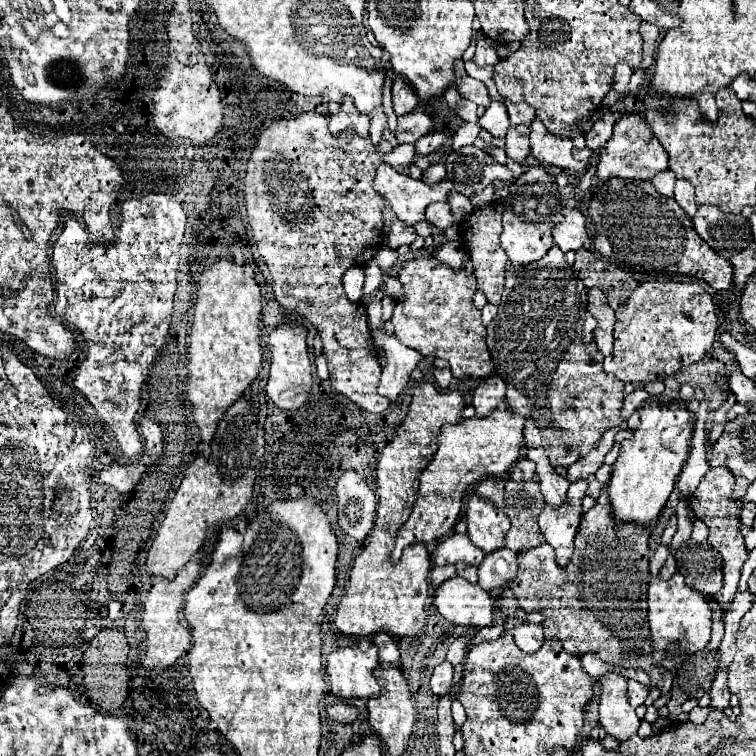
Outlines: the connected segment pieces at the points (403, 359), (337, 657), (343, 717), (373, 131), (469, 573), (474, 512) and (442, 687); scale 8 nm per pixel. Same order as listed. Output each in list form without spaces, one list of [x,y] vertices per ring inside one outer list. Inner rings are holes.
[[[380,330],[372,334],[374,344],[384,348],[384,356],[386,356],[386,366],[382,370],[382,378],[380,378],[380,386],[378,392],[390,400],[396,400],[398,394],[402,392],[402,388],[406,386],[410,372],[418,366],[420,360],[424,360],[424,356],[404,344],[400,344],[400,340],[396,340],[396,336],[384,336]]]
[[[370,644],[368,650],[360,648],[336,648],[328,658],[326,658],[326,672],[330,676],[330,690],[336,698],[362,698],[370,700],[376,698],[380,692],[380,686],[374,678],[374,670],[378,668],[378,648]]]
[[[336,702],[336,704],[332,704],[332,706],[326,708],[326,714],[337,722],[351,723],[352,720],[356,720],[358,710],[352,705],[344,704],[344,702]],[[348,712],[350,712],[350,714],[348,714]]]
[[[376,108],[376,110],[372,112],[372,120],[370,120],[370,140],[372,140],[374,146],[380,144],[384,128],[386,128],[386,116],[384,116],[382,108]]]
[[[456,564],[456,574],[466,578],[468,582],[476,584],[478,582],[478,574],[476,574],[476,566],[470,566],[470,564]]]
[[[470,494],[466,508],[466,524],[468,538],[486,554],[504,548],[504,538],[510,530],[510,520],[492,502],[480,500],[476,494]]]
[[[442,662],[434,668],[432,678],[430,678],[430,688],[434,694],[444,696],[450,692],[452,686],[452,676],[454,676],[454,666],[450,662]]]

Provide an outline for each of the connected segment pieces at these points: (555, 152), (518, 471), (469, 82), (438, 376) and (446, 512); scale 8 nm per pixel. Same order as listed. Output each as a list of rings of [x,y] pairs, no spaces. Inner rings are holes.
[[[538,118],[530,124],[530,146],[532,146],[532,156],[542,166],[552,164],[568,170],[582,170],[584,166],[582,162],[574,160],[572,142],[552,136]]]
[[[522,458],[512,466],[510,478],[516,480],[516,482],[526,482],[526,480],[532,480],[534,472],[536,472],[536,464],[532,460],[528,460],[528,458]]]
[[[456,60],[454,72],[456,72],[456,82],[454,82],[456,90],[458,90],[466,100],[472,100],[472,102],[476,102],[478,106],[488,108],[490,102],[492,102],[490,96],[488,96],[488,88],[486,88],[482,82],[478,82],[478,80],[474,80],[474,78],[470,78],[470,76],[466,74],[466,70],[464,70],[464,60]]]
[[[435,368],[433,374],[435,383],[441,388],[447,388],[453,378],[449,368]]]
[[[496,408],[490,412],[490,416],[486,418],[470,418],[470,420],[462,420],[458,424],[444,424],[440,436],[438,436],[438,452],[434,454],[432,462],[422,470],[420,474],[420,490],[418,490],[418,498],[416,498],[416,504],[414,504],[414,510],[410,514],[410,518],[404,522],[404,526],[398,530],[398,536],[396,536],[396,546],[390,554],[390,562],[396,564],[402,556],[402,550],[406,546],[412,546],[412,544],[428,544],[428,542],[434,542],[434,540],[440,540],[444,536],[448,536],[456,522],[458,522],[458,516],[462,512],[462,502],[464,502],[464,496],[468,494],[468,490],[476,484],[476,482],[482,482],[486,478],[504,478],[508,476],[508,470],[510,466],[520,458],[520,448],[524,446],[524,418],[518,416],[512,408]]]

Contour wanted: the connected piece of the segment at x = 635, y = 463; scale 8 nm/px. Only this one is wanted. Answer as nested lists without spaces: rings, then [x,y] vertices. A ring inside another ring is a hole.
[[[648,402],[640,410],[640,426],[630,440],[620,444],[620,456],[612,466],[608,482],[608,498],[612,506],[612,518],[616,522],[634,522],[650,526],[652,520],[664,508],[668,496],[674,490],[676,478],[688,458],[692,446],[694,414],[684,404],[658,404]]]

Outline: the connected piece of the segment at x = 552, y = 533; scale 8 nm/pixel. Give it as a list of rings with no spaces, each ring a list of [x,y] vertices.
[[[586,480],[572,482],[568,488],[568,502],[560,508],[546,506],[540,512],[538,524],[546,542],[556,550],[556,564],[566,568],[574,552],[574,536],[582,518],[582,498],[586,496]]]

